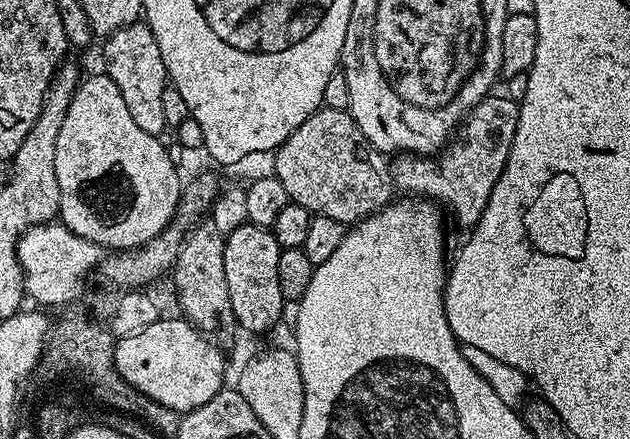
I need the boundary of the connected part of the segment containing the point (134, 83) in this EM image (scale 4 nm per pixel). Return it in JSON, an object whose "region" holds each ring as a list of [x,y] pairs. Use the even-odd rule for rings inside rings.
{"region":[[[137,20],[131,26],[107,35],[104,46],[104,66],[108,78],[118,84],[118,92],[122,92],[122,100],[126,100],[126,108],[130,117],[142,132],[160,136],[166,130],[166,115],[162,109],[162,92],[170,84],[166,64],[162,60],[162,52],[158,52],[158,40],[154,40],[154,32],[143,21]]]}

